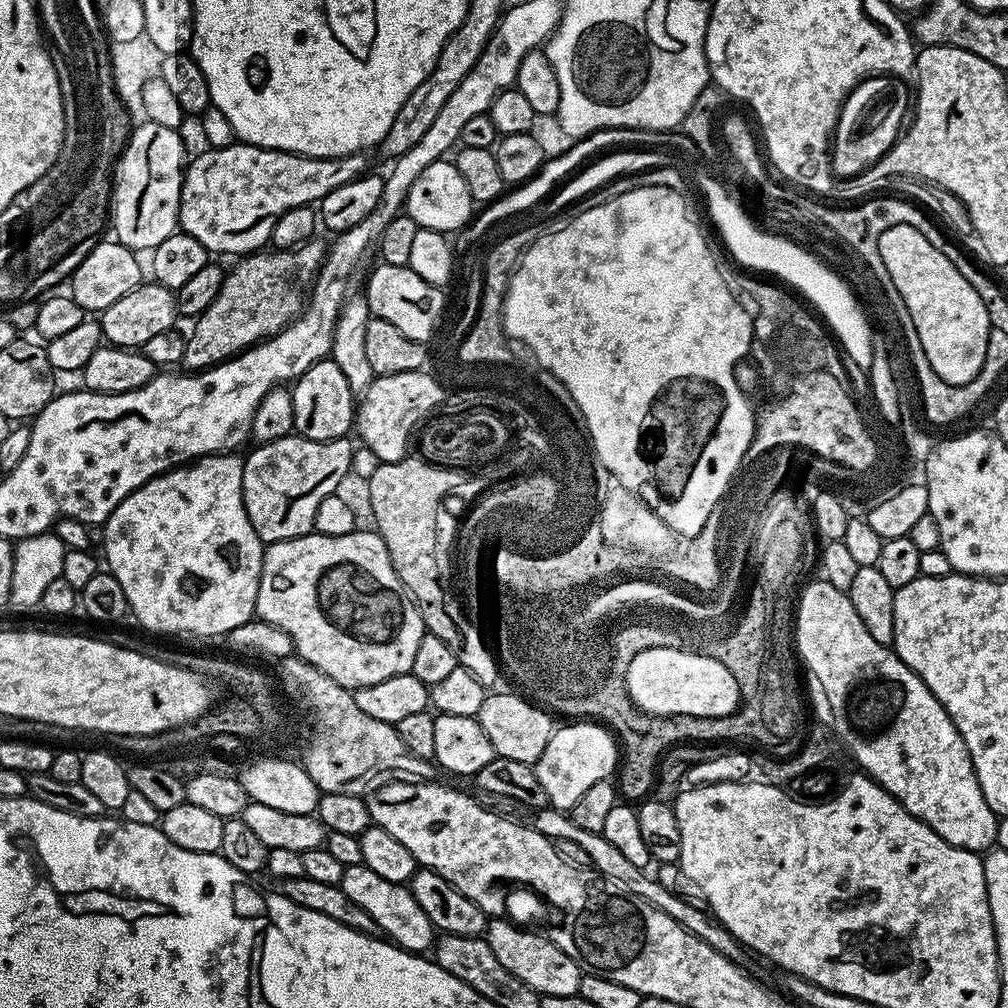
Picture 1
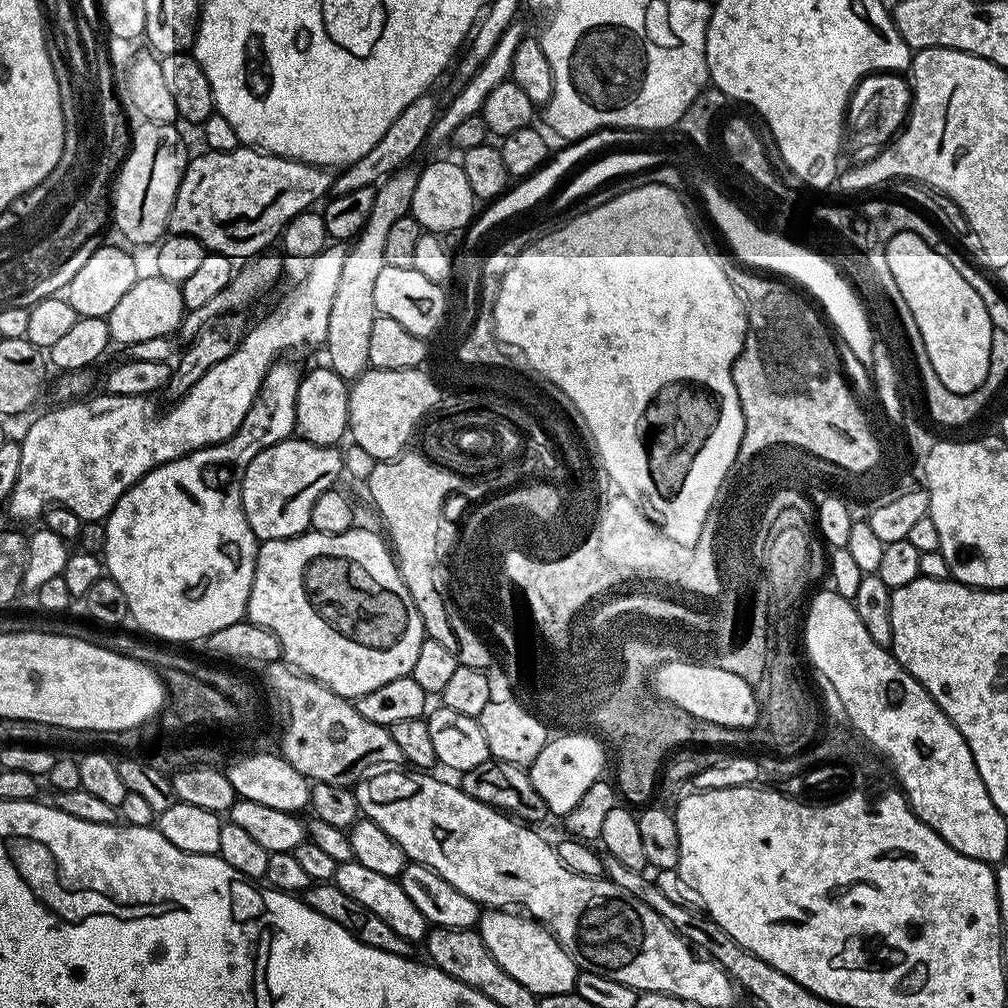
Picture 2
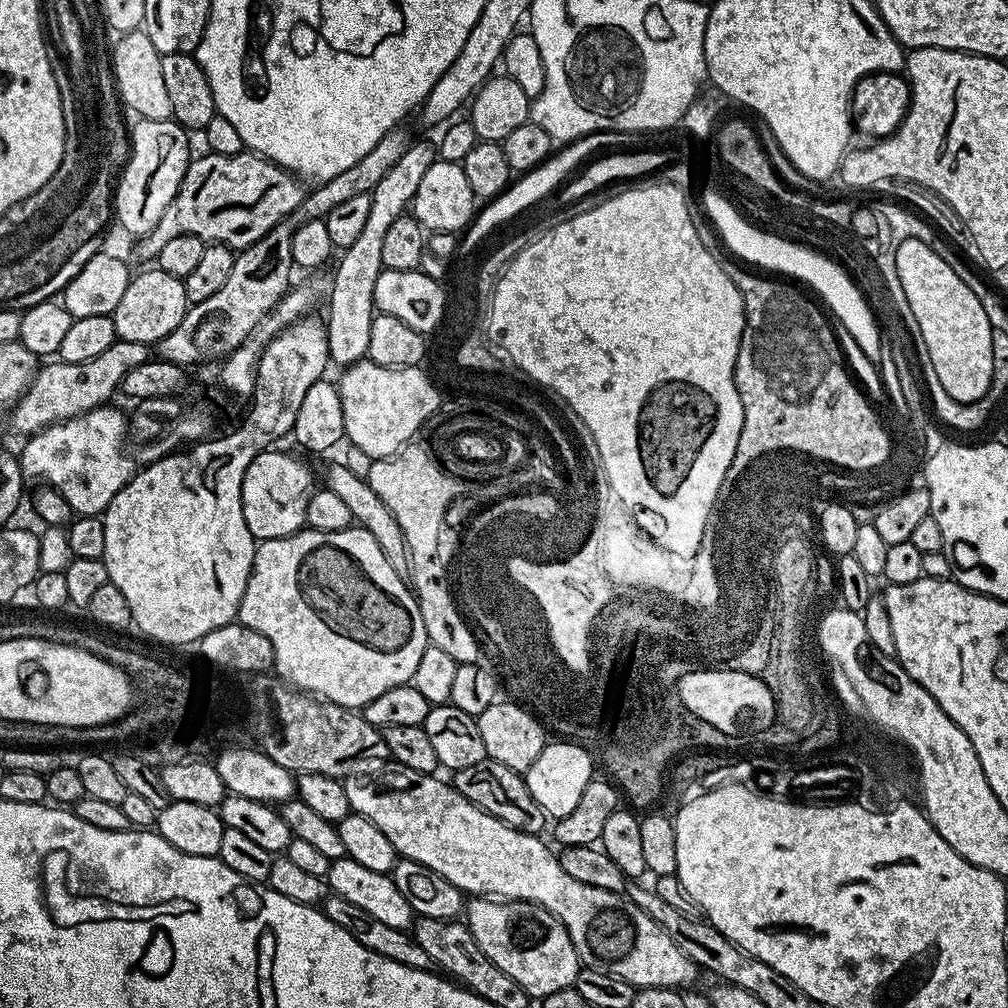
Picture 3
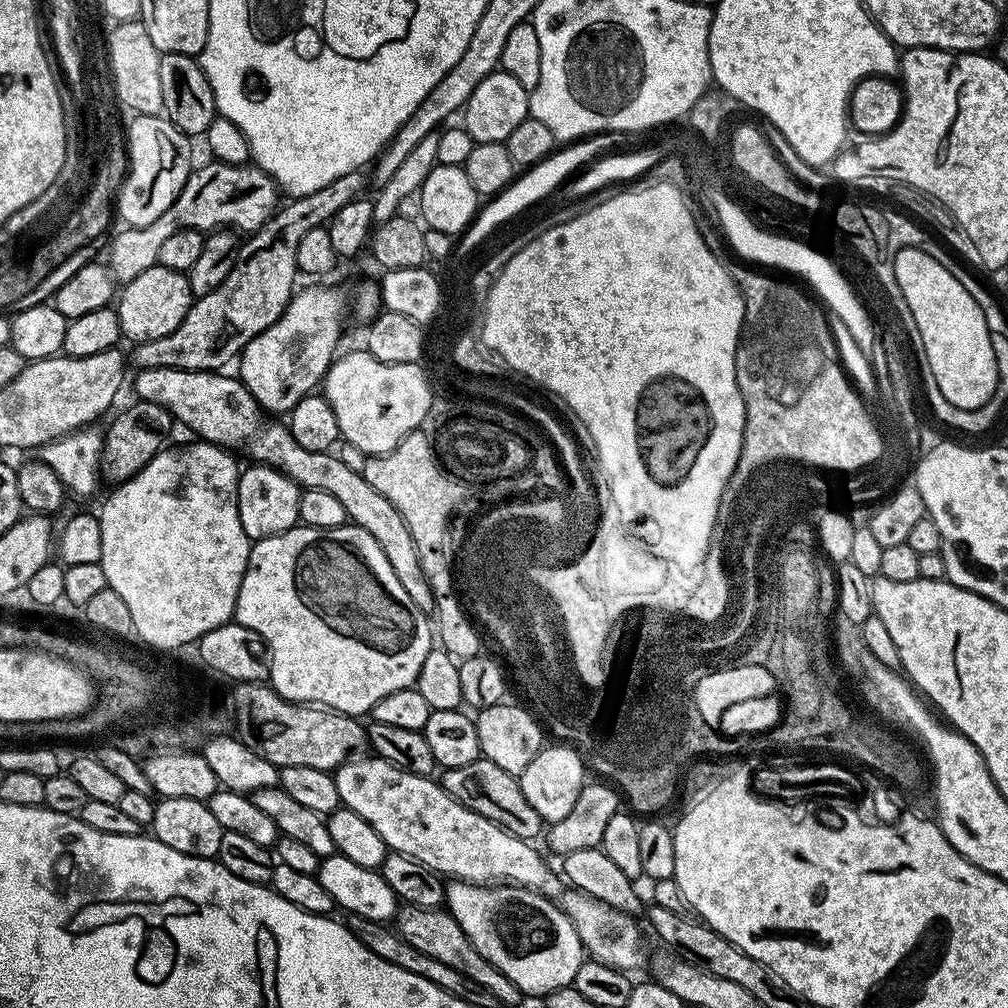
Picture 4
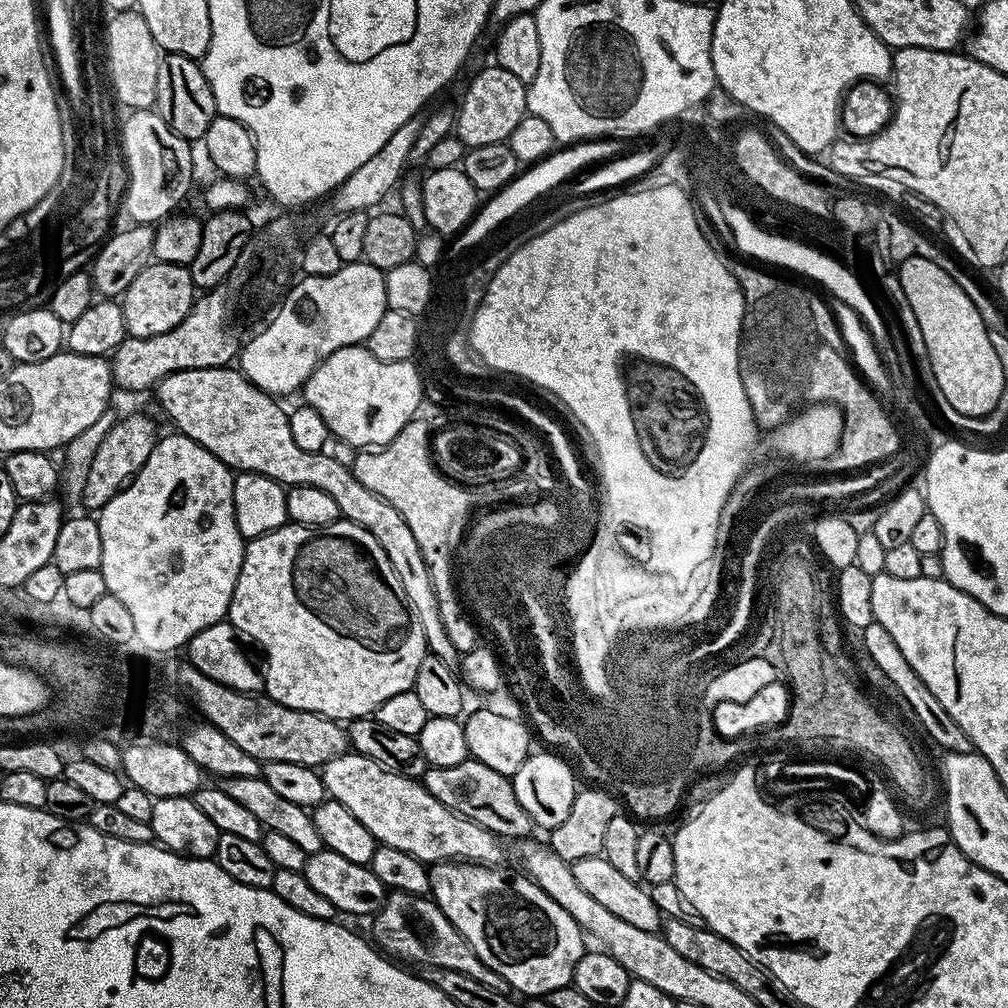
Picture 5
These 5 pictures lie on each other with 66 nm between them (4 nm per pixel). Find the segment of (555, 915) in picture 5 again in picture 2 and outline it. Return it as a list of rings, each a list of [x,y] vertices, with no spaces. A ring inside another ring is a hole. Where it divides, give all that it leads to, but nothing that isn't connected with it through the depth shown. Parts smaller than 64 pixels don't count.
[[[481,911],[478,931],[486,950],[494,954],[498,966],[502,966],[510,978],[518,978],[518,982],[522,982],[522,986],[526,986],[526,990],[530,990],[537,998],[573,991],[578,965],[571,954],[557,942],[551,928],[531,915],[519,916],[516,912],[519,911]]]

